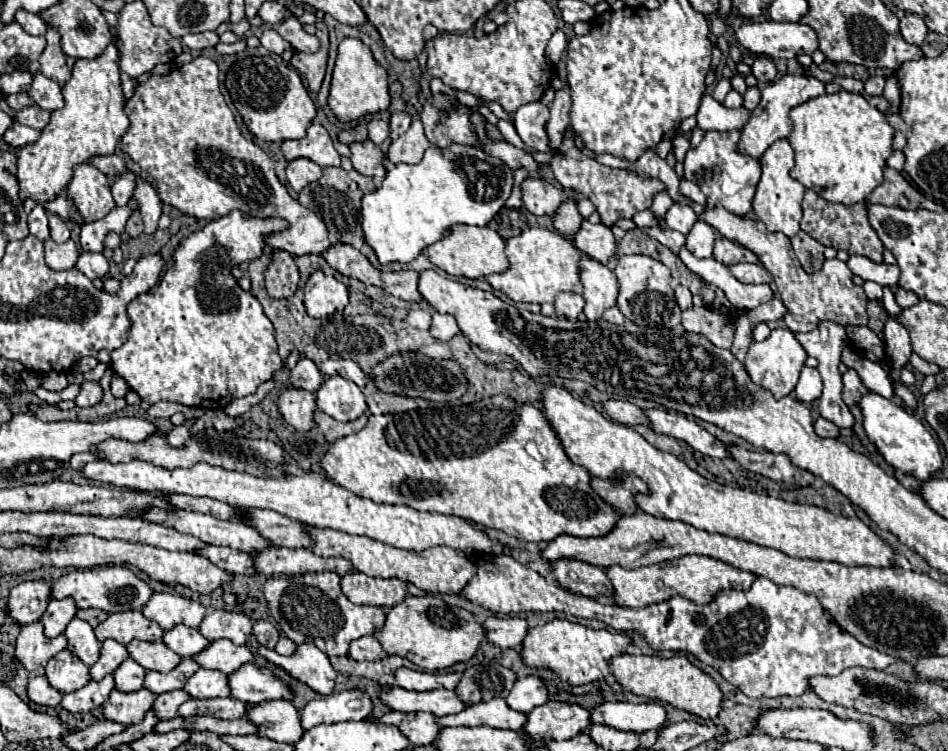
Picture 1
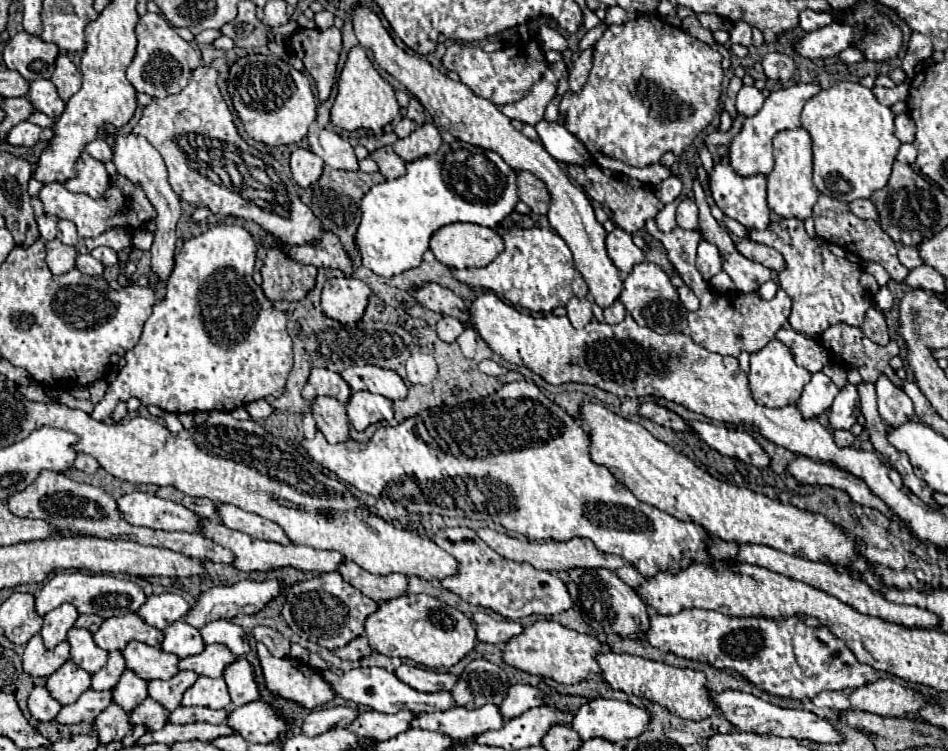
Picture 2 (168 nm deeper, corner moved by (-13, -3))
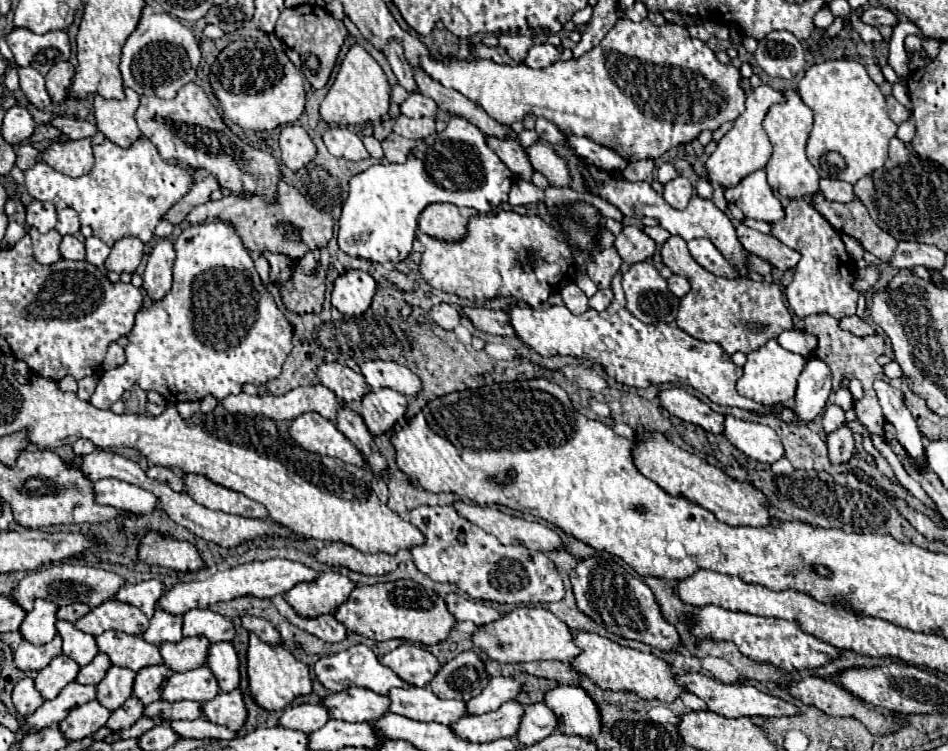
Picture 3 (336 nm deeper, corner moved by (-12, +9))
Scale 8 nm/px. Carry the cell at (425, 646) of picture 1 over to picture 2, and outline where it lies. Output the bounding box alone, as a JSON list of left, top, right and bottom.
[364,594,478,668]

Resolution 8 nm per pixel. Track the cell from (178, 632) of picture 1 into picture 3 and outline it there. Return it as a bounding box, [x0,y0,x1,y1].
[141,608,183,646]

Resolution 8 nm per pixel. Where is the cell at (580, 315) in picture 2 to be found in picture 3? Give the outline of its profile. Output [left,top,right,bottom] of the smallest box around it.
[561,282,589,314]

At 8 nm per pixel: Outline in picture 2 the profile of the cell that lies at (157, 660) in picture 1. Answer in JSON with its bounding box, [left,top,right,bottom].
[124,642,178,680]

